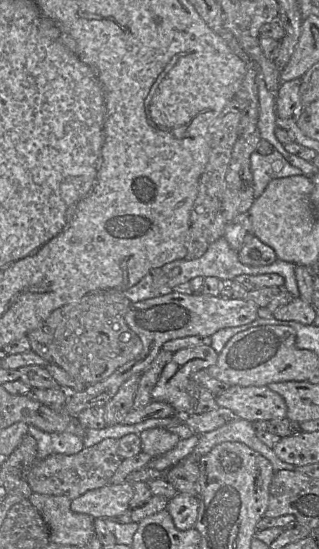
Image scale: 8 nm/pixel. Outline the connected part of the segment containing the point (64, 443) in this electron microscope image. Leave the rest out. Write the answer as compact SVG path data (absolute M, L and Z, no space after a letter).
M29 426L28 433L37 442L37 461L44 460L48 456L54 454L77 454L85 448L82 437L72 433L48 433L35 426Z

